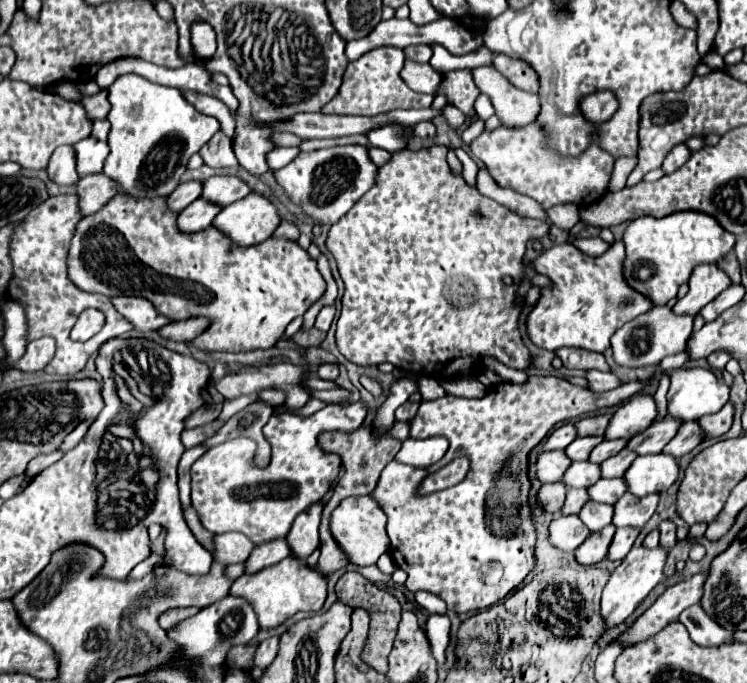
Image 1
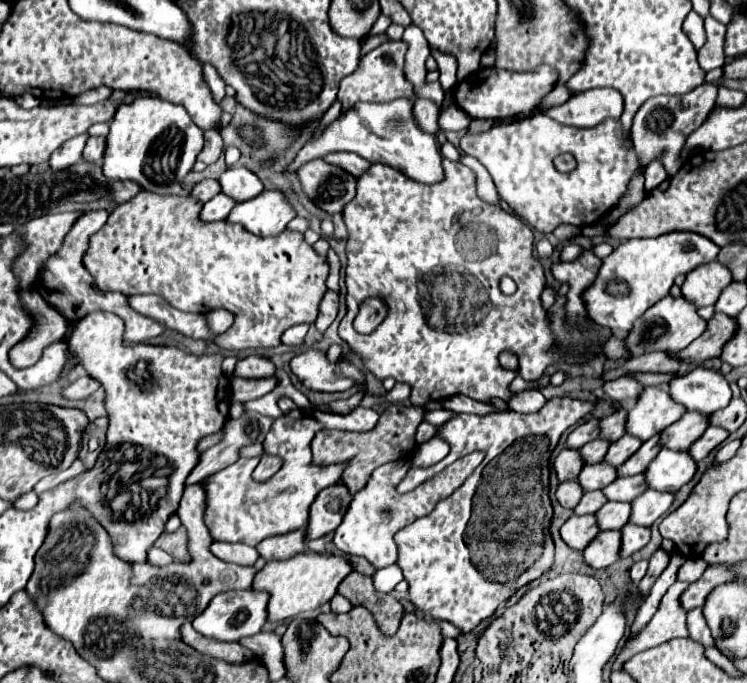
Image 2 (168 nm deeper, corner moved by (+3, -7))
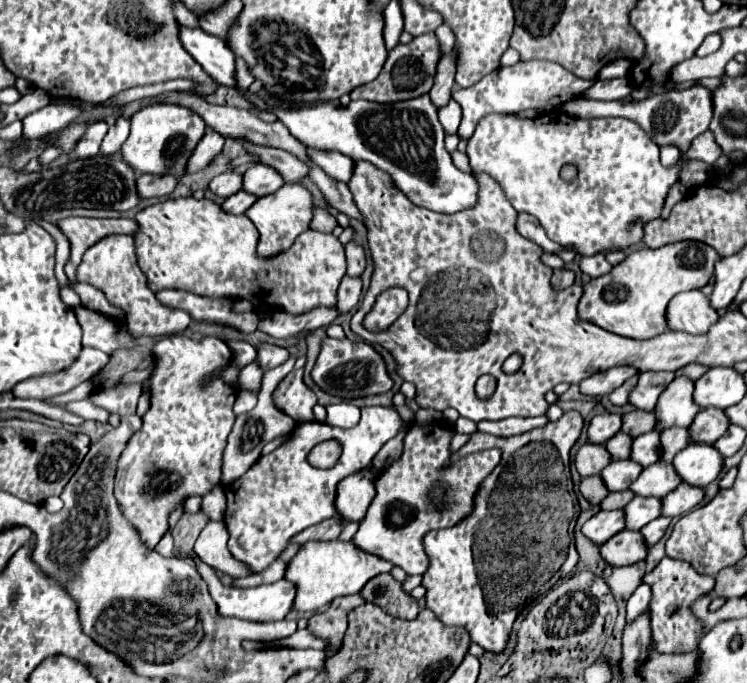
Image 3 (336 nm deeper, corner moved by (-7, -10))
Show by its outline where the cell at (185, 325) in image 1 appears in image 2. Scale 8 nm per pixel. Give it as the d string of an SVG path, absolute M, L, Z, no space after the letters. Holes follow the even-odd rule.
M213 309L207 313L207 321L209 321L209 329L213 329L213 333L225 333L231 325L233 325L233 313L227 309Z

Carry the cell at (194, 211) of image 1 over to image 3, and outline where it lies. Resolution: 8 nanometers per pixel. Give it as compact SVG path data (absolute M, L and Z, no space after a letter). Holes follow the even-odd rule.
M239 190L237 194L229 196L229 198L221 204L221 208L223 208L223 212L227 212L227 214L243 214L255 200L257 200L255 196Z

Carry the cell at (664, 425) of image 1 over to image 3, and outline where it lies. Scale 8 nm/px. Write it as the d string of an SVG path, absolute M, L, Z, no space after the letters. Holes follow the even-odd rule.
M703 408L691 428L691 442L695 444L713 444L717 438L721 438L729 428L729 418L719 408Z

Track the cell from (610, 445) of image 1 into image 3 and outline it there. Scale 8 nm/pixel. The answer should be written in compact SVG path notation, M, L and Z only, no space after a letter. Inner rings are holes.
M647 432L643 436L637 436L631 444L631 460L637 460L643 468L655 464L659 460L659 434L657 432Z

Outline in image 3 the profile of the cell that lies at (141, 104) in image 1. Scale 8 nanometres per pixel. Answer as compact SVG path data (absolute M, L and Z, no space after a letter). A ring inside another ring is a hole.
M153 104L149 108L139 110L129 120L131 120L131 134L121 148L123 162L129 164L129 168L133 168L139 174L157 174L157 176L173 174L183 178L187 174L187 160L205 134L203 118L183 106Z

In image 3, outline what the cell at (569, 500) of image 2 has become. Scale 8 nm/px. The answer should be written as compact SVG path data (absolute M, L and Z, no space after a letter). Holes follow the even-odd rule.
M589 476L589 478L583 478L581 480L581 486L579 486L579 492L581 496L589 502L589 504L601 504L601 500L609 494L609 490L605 488L603 480L599 476Z

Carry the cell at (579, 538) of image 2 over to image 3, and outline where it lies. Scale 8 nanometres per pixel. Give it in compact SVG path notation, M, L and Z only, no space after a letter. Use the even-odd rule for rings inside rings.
M611 510L611 512L597 512L583 524L583 536L587 536L593 544L605 544L611 536L621 532L625 528L623 510Z

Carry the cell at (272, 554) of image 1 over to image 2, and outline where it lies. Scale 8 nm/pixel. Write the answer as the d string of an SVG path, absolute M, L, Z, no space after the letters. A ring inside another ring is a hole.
M307 527L297 529L293 533L285 533L281 537L267 537L257 545L257 551L267 561L275 559L289 559L307 549Z

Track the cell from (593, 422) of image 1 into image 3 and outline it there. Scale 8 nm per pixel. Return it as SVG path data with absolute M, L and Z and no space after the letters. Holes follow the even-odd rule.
M633 410L629 414L623 416L623 426L621 432L627 432L629 436L641 436L645 432L651 432L655 428L657 420L653 412L645 412L645 410Z

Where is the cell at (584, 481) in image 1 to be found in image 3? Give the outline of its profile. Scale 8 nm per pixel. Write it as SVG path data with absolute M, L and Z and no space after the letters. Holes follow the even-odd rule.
M615 460L607 468L603 468L599 476L603 478L603 484L607 486L609 492L617 492L617 490L627 490L629 484L637 480L641 470L643 468L633 460Z

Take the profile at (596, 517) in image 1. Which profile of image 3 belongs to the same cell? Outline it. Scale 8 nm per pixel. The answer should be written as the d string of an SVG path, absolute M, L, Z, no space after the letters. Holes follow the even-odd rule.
M635 496L635 500L631 500L631 504L627 504L627 508L623 508L623 512L625 512L625 528L641 530L647 522L651 522L659 516L661 500Z

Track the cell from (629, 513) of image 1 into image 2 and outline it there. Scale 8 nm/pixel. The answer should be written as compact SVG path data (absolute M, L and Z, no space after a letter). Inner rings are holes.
M647 489L643 495L639 495L631 503L633 505L633 519L629 519L629 523L649 527L663 513L667 513L667 509L671 507L673 501L675 501L673 493L661 493L661 491L655 491L655 489Z

